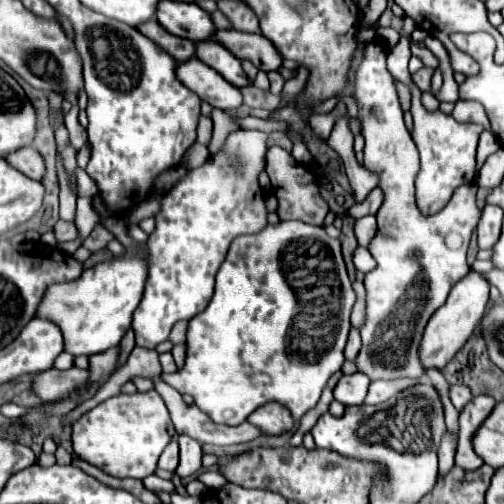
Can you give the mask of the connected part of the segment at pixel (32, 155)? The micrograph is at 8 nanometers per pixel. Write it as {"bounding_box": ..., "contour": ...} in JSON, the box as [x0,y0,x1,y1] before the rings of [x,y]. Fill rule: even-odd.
{"bounding_box":[4,147,44,181],"contour":[[[20,147],[18,151],[14,151],[12,155],[4,157],[14,169],[22,171],[26,177],[40,181],[44,175],[44,161],[40,157],[40,153],[34,147]]]}

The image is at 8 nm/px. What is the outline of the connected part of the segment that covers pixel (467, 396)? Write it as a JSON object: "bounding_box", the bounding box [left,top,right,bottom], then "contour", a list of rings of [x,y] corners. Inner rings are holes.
{"bounding_box":[450,385,472,409],"contour":[[[450,385],[450,401],[454,403],[456,409],[462,409],[470,399],[472,399],[472,393],[468,389],[468,385]]]}

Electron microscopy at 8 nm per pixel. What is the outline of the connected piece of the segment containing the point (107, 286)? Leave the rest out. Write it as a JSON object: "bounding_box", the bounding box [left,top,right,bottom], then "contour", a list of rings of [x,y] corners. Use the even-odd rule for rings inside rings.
{"bounding_box":[36,245,146,357],"contour":[[[138,245],[134,251],[128,249],[122,257],[84,269],[82,275],[70,283],[56,283],[48,287],[44,293],[44,299],[36,309],[36,317],[52,321],[54,325],[60,327],[64,335],[64,351],[72,355],[86,355],[86,357],[104,353],[110,347],[116,347],[124,337],[124,333],[130,329],[132,313],[138,307],[144,293],[144,283],[146,283],[146,245]]]}

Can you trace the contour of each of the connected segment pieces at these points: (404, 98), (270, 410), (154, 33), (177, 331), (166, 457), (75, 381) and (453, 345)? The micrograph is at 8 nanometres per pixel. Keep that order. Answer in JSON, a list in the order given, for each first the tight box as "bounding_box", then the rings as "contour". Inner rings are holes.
[{"bounding_box":[395,79,411,111],"contour":[[[396,79],[395,86],[397,87],[397,93],[403,111],[409,111],[411,108],[411,95],[408,87]]]},{"bounding_box":[248,403,296,435],"contour":[[[280,403],[262,405],[248,417],[248,421],[254,423],[256,427],[260,427],[266,435],[282,435],[282,433],[294,429],[294,425],[296,425],[292,413],[286,407],[282,407]]]},{"bounding_box":[136,19,194,63],"contour":[[[150,19],[148,23],[140,23],[136,29],[142,35],[148,35],[148,39],[152,39],[158,47],[168,51],[168,55],[172,55],[178,63],[194,57],[194,43],[164,31],[164,27],[160,27],[160,23],[156,23],[156,19]]]},{"bounding_box":[170,321,188,345],"contour":[[[178,321],[178,323],[172,327],[170,341],[172,341],[174,345],[178,345],[178,343],[186,343],[186,329],[188,329],[188,321]]]},{"bounding_box":[158,439,178,471],"contour":[[[172,439],[172,441],[166,445],[164,453],[160,455],[158,467],[160,467],[160,469],[168,469],[168,471],[176,471],[176,467],[178,467],[178,441],[176,441],[176,439]]]},{"bounding_box":[32,367,88,401],"contour":[[[72,367],[68,371],[48,369],[48,371],[42,371],[40,375],[34,377],[32,391],[42,401],[44,399],[58,401],[58,399],[68,397],[78,387],[82,387],[86,383],[86,379],[88,379],[88,371],[86,369],[78,369],[78,367]]]},{"bounding_box":[420,271,490,369],"contour":[[[472,271],[462,277],[450,291],[448,301],[430,317],[426,331],[424,331],[424,339],[420,345],[420,359],[424,363],[424,367],[438,367],[442,369],[444,363],[448,363],[448,359],[452,359],[452,355],[466,343],[466,339],[474,333],[474,329],[478,327],[480,319],[486,313],[486,305],[488,305],[488,295],[490,295],[490,283],[484,277],[484,273]]]}]

